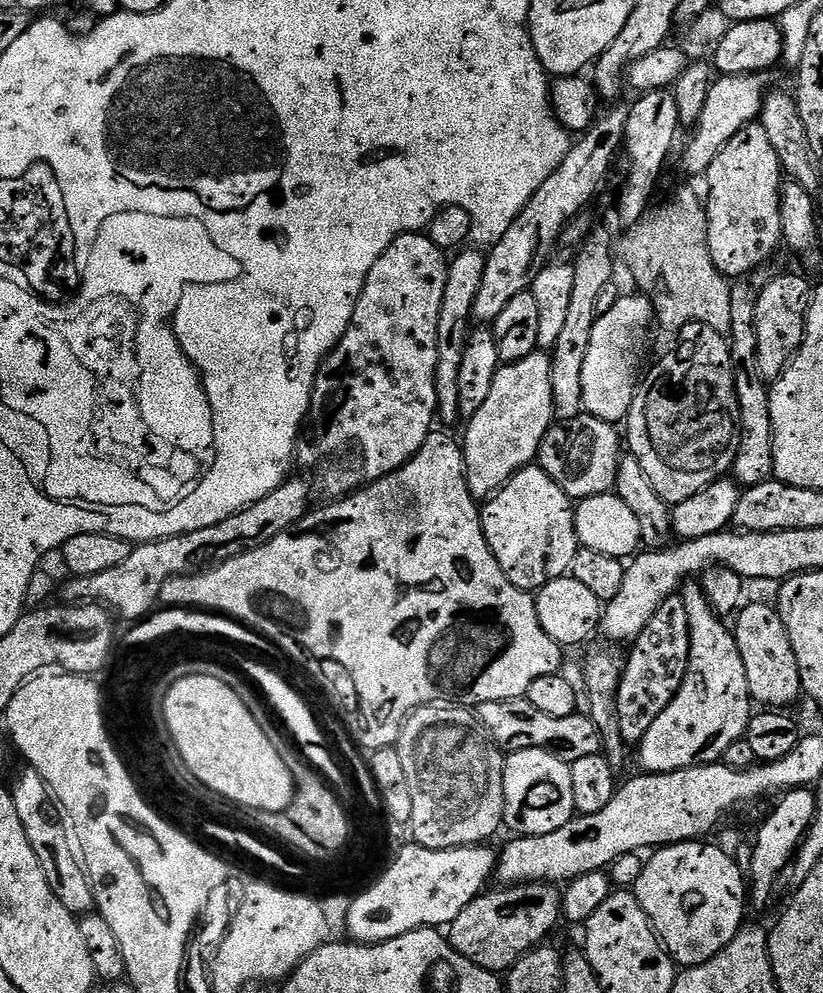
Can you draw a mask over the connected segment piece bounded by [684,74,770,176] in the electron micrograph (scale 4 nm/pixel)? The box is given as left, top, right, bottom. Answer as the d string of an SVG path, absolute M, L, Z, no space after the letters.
M764 74L747 76L720 76L713 79L710 90L706 94L706 106L702 106L702 114L696 119L691 129L692 137L684 148L684 168L690 175L707 173L710 162L747 124L759 121L762 102L769 91L769 77Z

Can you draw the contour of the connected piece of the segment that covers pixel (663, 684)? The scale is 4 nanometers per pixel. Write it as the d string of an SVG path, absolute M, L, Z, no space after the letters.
M679 595L672 596L650 618L642 634L631 645L632 653L627 653L624 661L624 677L618 686L618 719L622 738L628 746L639 745L640 740L654 726L654 718L670 706L676 691L682 686L688 669L688 623L684 617L684 607Z

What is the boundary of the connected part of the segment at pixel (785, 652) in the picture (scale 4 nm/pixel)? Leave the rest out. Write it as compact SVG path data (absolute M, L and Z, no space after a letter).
M748 602L739 609L735 620L738 654L742 654L742 663L746 665L746 682L750 686L753 701L768 710L787 709L787 704L801 699L802 689L798 658L794 658L794 646L790 646L790 634L779 611L773 605L771 608L768 604Z

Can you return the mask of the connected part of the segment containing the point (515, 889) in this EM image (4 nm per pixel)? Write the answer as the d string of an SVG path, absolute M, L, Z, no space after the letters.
M552 882L513 884L501 887L499 890L501 892L488 890L474 897L470 906L466 906L466 910L462 910L462 914L458 914L458 918L454 918L454 922L447 925L446 935L448 941L452 943L452 948L458 954L462 954L467 960L473 960L479 968L484 968L488 972L504 974L509 968L515 966L516 961L524 957L527 952L541 947L547 941L544 939L555 930L556 923L561 923L560 898L562 892Z

